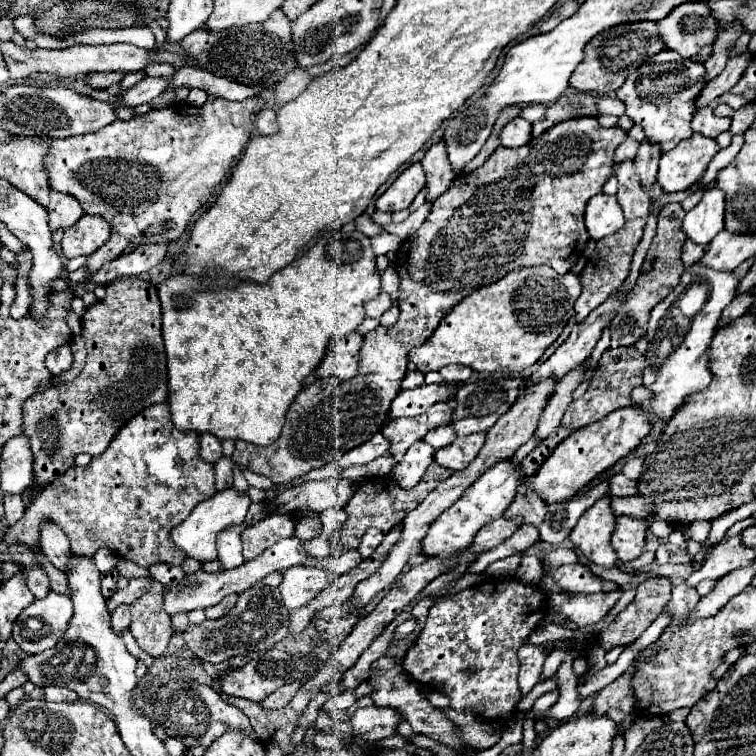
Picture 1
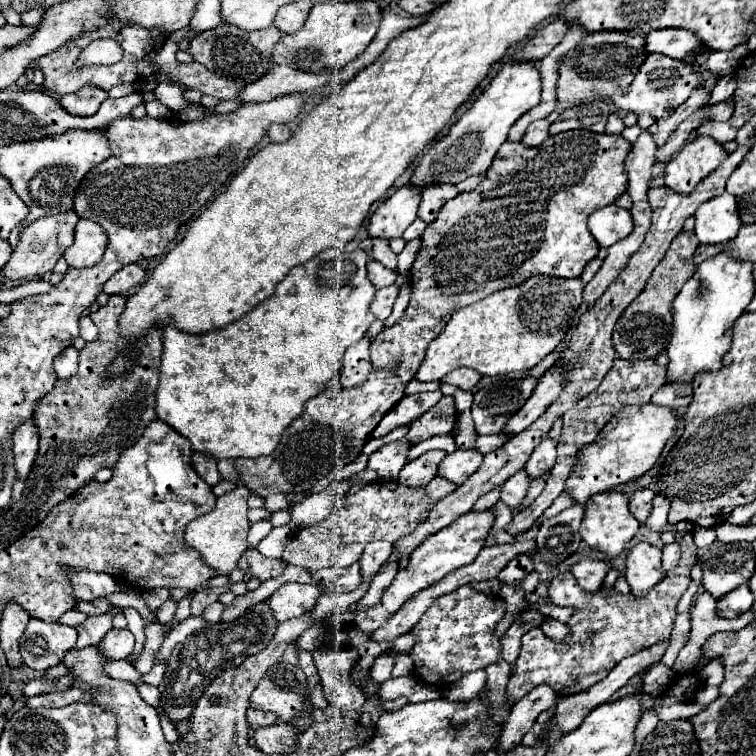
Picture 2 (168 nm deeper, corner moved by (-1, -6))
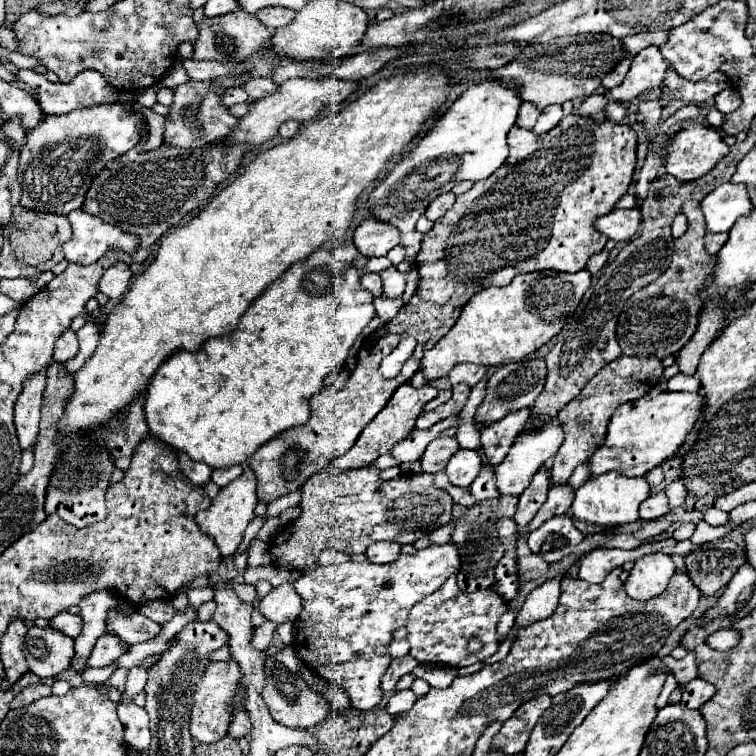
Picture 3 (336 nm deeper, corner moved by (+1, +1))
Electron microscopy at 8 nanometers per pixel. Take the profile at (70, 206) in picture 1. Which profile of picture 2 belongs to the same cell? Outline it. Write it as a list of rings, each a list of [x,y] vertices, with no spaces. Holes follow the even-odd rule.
[[[64,212],[64,214],[40,218],[40,220],[32,222],[28,228],[22,228],[20,240],[18,240],[16,248],[12,250],[10,260],[2,268],[4,278],[8,278],[8,280],[32,280],[32,278],[44,276],[46,272],[52,272],[54,264],[62,258],[64,250],[68,246],[72,246],[76,222],[78,222],[76,212]]]

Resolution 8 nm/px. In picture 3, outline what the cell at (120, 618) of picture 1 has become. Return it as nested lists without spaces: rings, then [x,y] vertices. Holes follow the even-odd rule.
[[[106,631],[102,637],[98,637],[90,657],[88,657],[88,667],[106,667],[118,657],[124,655],[124,641],[116,635]]]

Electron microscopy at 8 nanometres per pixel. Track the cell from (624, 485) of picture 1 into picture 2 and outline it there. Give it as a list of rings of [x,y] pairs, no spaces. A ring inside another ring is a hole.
[[[636,490],[632,496],[630,496],[630,512],[636,516],[636,520],[640,524],[646,522],[646,518],[650,516],[652,512],[652,502],[654,502],[654,492],[652,490]]]

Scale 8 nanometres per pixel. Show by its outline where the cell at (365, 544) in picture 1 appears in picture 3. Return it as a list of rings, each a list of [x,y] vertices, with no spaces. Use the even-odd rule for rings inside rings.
[[[376,541],[368,547],[366,559],[372,563],[392,563],[400,555],[400,545],[394,541]]]

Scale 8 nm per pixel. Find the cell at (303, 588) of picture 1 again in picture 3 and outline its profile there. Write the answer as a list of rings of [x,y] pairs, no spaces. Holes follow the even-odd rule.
[[[282,583],[274,587],[262,601],[260,611],[266,615],[266,619],[274,623],[286,623],[294,621],[302,611],[302,597],[294,591],[294,583]]]

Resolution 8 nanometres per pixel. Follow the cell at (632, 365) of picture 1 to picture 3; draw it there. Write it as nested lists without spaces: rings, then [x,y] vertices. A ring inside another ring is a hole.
[[[620,355],[618,359],[604,365],[600,369],[600,373],[588,381],[588,385],[582,389],[582,393],[576,399],[572,399],[558,413],[558,421],[564,429],[564,443],[558,449],[558,453],[554,455],[552,481],[550,481],[552,487],[564,485],[570,479],[570,475],[574,473],[574,469],[580,463],[586,463],[586,459],[590,457],[590,451],[594,451],[602,443],[602,437],[606,435],[606,427],[608,427],[608,421],[610,421],[614,409],[618,409],[618,405],[622,405],[630,399],[638,399],[638,397],[646,395],[650,389],[654,389],[658,385],[658,381],[662,379],[662,373],[664,373],[664,365],[658,357]]]

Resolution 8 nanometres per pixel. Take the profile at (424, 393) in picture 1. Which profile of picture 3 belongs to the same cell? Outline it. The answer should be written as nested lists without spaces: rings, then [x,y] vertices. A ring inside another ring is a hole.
[[[404,383],[394,395],[392,399],[386,403],[386,407],[364,427],[364,431],[360,433],[360,437],[356,439],[354,447],[350,451],[346,451],[344,455],[340,455],[336,459],[336,465],[340,469],[358,469],[358,467],[366,467],[370,465],[378,455],[384,455],[390,451],[390,445],[394,445],[394,441],[400,441],[402,437],[406,437],[406,433],[410,433],[414,429],[414,421],[416,417],[422,413],[422,407],[434,399],[438,393],[438,389],[424,385],[420,389],[414,389],[410,383]]]

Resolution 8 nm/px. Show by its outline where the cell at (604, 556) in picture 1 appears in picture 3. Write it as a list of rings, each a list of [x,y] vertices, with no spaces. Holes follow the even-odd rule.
[[[604,473],[598,479],[588,479],[574,497],[570,515],[578,521],[602,525],[602,527],[620,527],[638,521],[638,505],[650,495],[650,485],[642,477],[622,477],[620,473]]]

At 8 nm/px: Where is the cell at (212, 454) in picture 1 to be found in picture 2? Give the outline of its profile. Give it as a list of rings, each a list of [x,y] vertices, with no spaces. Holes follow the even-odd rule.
[[[198,452],[192,454],[192,468],[198,472],[198,476],[208,486],[214,486],[220,480],[220,474],[218,474],[218,468],[216,468],[216,460],[206,458],[204,454],[198,454]]]

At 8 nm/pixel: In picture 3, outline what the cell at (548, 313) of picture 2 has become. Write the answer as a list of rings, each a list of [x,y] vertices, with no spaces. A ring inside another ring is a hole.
[[[582,269],[578,273],[518,275],[506,287],[482,289],[482,293],[470,297],[466,307],[462,307],[456,325],[444,337],[440,337],[438,343],[428,349],[428,353],[424,353],[420,371],[430,381],[446,377],[454,365],[464,361],[488,367],[524,359],[548,343],[568,323],[582,295],[588,291],[590,281],[590,273]]]

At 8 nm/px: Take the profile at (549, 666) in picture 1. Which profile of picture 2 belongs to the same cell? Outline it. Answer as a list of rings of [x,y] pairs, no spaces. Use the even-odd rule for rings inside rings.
[[[544,684],[534,688],[532,692],[528,692],[522,700],[518,700],[510,710],[508,722],[504,722],[498,750],[508,752],[508,748],[514,748],[516,744],[520,744],[520,740],[524,738],[524,732],[528,732],[528,728],[532,728],[532,724],[536,722],[540,712],[552,708],[556,700],[558,700],[556,692]]]

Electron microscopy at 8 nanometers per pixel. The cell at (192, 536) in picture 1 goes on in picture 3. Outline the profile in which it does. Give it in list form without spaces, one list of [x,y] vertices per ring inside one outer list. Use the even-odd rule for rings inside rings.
[[[244,469],[244,473],[236,481],[232,481],[226,487],[220,489],[220,493],[216,495],[216,499],[212,501],[212,505],[208,509],[204,509],[196,515],[196,523],[198,523],[200,531],[216,541],[222,557],[232,555],[236,551],[236,547],[240,545],[240,541],[244,537],[244,531],[246,531],[246,525],[254,519],[256,503],[258,503],[256,477],[250,469]]]

